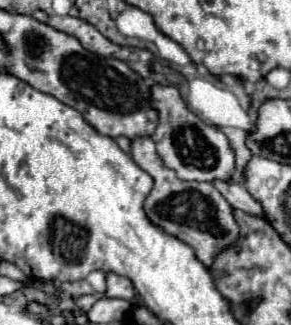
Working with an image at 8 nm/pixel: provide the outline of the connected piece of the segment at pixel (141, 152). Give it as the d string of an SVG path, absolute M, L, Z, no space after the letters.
M149 137L131 139L131 157L143 171L147 171L153 177L153 189L143 203L147 219L153 225L161 227L165 233L187 243L205 267L211 265L215 251L231 247L237 241L239 227L235 227L235 219L231 215L233 207L223 199L223 195L219 195L219 191L215 191L211 183L181 181L175 175L175 171L159 163L159 155L155 155L155 143Z

